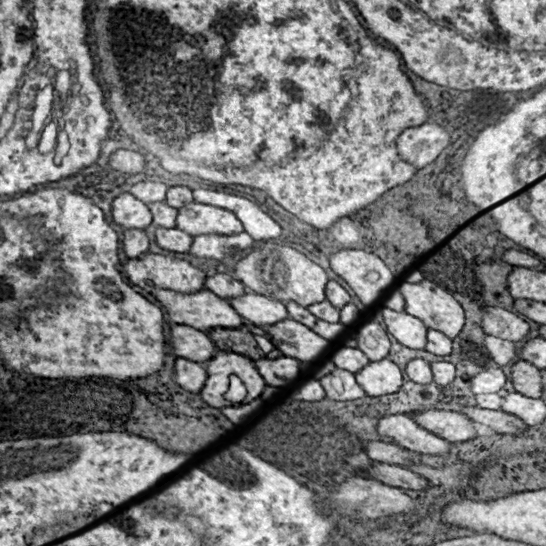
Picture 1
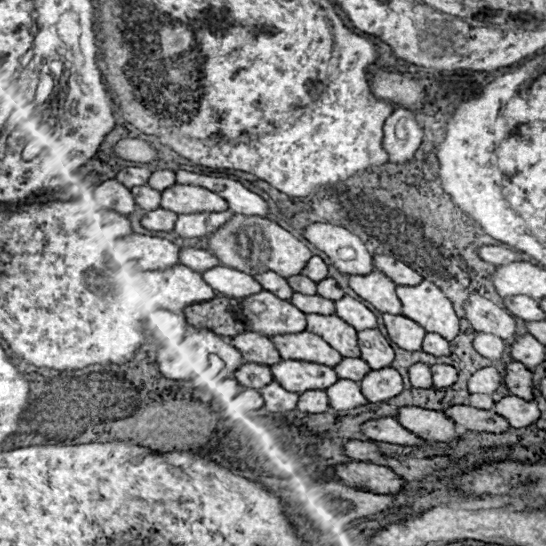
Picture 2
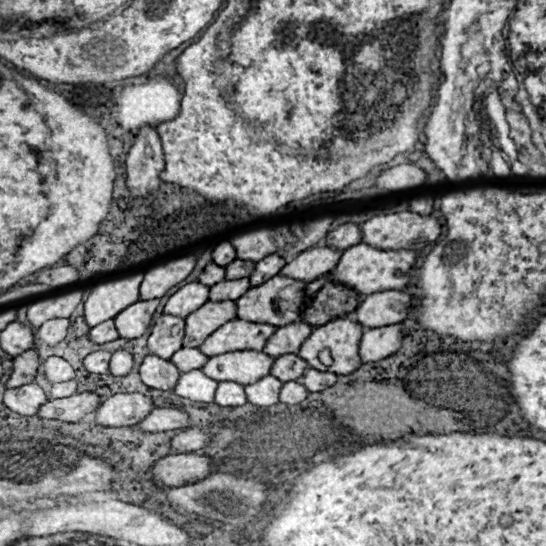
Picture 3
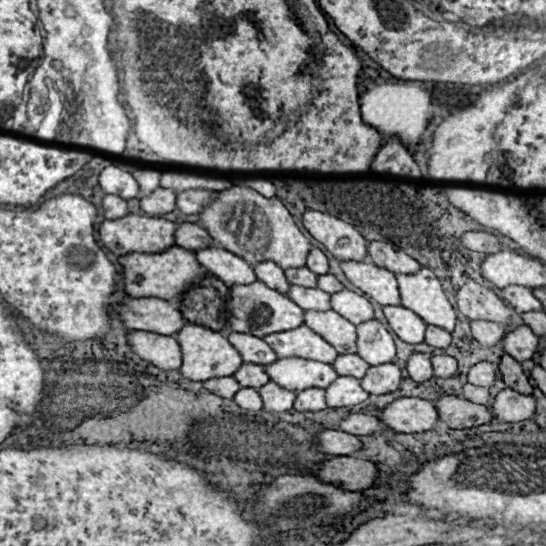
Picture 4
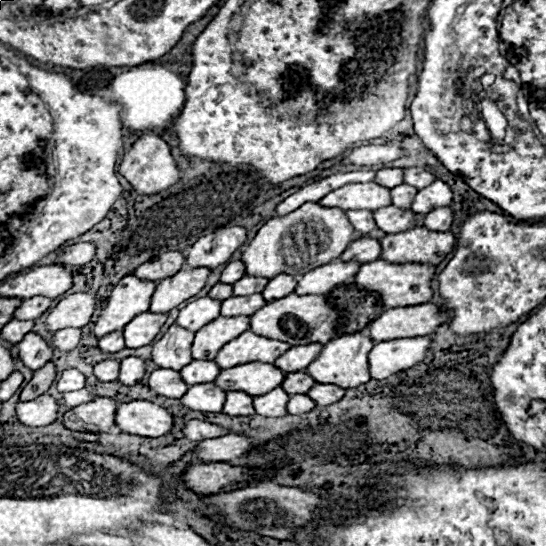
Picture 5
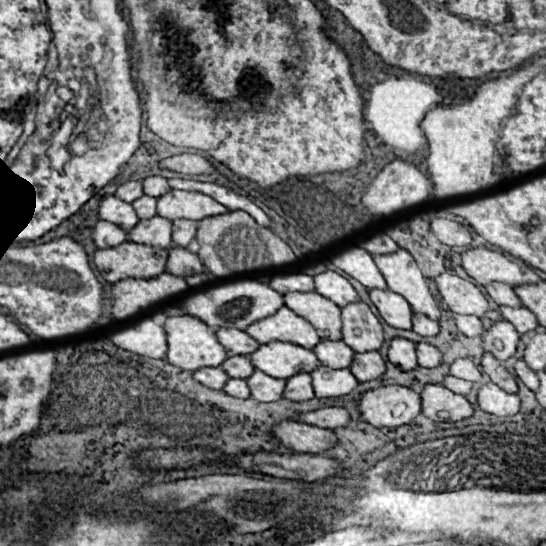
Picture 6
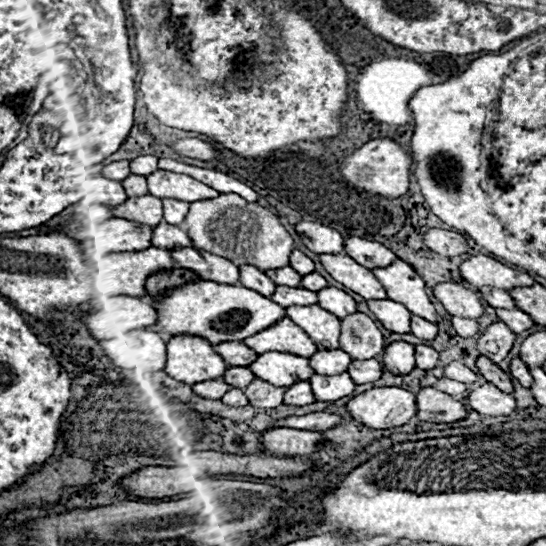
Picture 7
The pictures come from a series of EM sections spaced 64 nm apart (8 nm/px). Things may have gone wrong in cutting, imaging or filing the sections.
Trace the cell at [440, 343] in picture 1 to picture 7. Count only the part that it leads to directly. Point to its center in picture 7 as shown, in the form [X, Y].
[425, 331]

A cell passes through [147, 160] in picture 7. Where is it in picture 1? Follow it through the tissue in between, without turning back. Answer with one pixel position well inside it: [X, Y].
[177, 197]

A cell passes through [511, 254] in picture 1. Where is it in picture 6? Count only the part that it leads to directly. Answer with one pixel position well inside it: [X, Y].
[451, 233]

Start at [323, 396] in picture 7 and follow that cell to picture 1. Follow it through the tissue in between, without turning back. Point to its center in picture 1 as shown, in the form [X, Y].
[341, 385]

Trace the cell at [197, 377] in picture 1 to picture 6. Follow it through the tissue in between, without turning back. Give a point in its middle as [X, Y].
[144, 336]

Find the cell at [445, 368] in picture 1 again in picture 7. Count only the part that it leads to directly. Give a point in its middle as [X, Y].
[427, 358]

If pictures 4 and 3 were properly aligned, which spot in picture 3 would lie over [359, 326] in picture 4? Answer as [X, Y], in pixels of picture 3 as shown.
[184, 317]

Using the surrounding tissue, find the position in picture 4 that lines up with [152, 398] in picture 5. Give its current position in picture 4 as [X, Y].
[394, 391]

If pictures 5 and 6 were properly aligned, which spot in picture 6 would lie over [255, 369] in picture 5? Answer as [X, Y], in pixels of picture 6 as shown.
[283, 351]

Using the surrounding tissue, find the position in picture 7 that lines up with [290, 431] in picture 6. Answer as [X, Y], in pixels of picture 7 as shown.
[291, 435]

